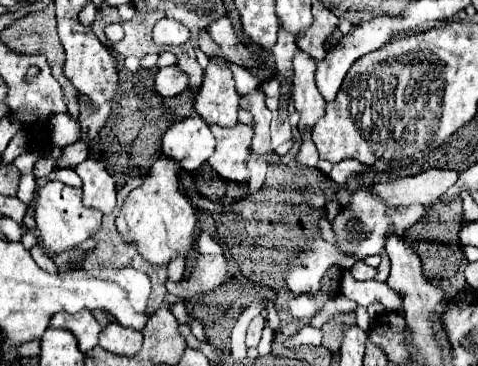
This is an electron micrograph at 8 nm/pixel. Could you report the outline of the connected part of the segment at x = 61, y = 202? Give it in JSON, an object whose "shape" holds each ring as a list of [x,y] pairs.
{"shape":[[[47,181],[37,189],[37,203],[33,209],[33,217],[37,221],[37,229],[41,231],[43,245],[49,253],[63,253],[77,249],[83,241],[93,237],[101,227],[101,211],[83,207],[81,189],[73,189],[59,181]]]}

